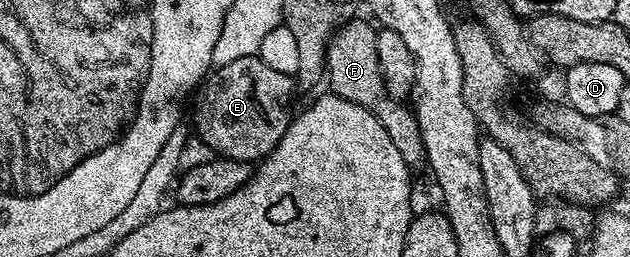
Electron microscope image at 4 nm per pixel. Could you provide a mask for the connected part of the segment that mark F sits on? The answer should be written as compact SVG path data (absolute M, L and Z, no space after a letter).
M361 19L347 21L331 37L330 45L326 48L325 84L330 84L329 92L364 107L372 116L377 117L384 131L388 131L388 139L396 143L396 151L400 151L400 159L404 159L406 165L421 166L426 152L418 120L415 119L413 108L409 104L395 101L386 90L380 59L376 55L376 29L369 20L367 21Z

